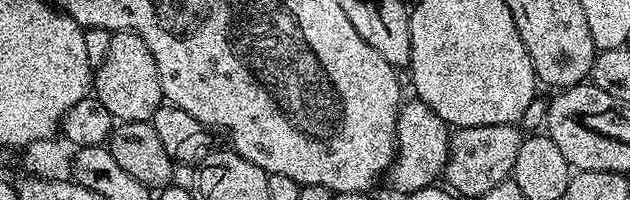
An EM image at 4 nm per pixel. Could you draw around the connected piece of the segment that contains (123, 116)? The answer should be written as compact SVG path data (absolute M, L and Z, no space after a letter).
M132 30L114 31L109 40L109 53L93 70L93 97L109 108L112 119L119 122L150 122L164 101L159 69L149 52L149 44Z

